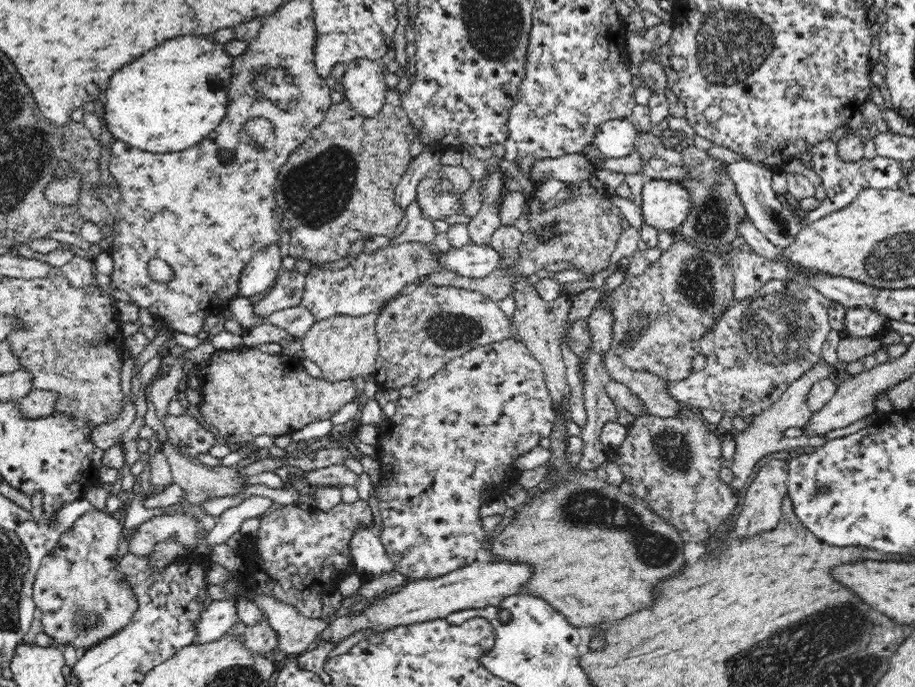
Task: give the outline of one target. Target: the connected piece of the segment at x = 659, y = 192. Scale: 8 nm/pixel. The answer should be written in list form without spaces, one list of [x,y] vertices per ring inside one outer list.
[[[646,180],[642,191],[643,224],[672,233],[690,214],[690,195],[679,181]]]

